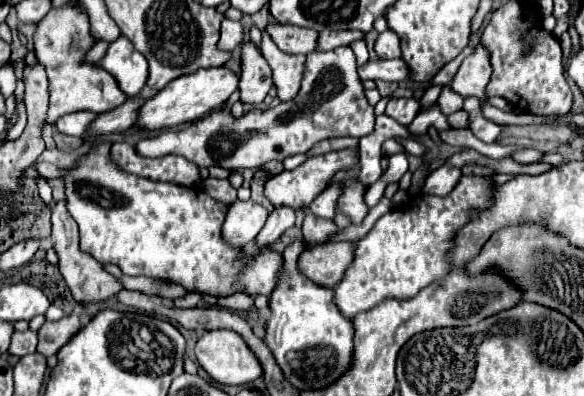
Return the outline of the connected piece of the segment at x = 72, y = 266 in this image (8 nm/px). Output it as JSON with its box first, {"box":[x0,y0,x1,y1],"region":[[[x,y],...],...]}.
{"box":[50,202,124,304],"region":[[[56,202],[52,208],[52,236],[50,236],[50,240],[54,242],[54,250],[60,258],[60,262],[58,262],[60,274],[66,280],[66,284],[68,284],[68,288],[70,288],[70,292],[78,304],[96,304],[96,302],[108,300],[110,296],[118,294],[124,288],[124,284],[118,278],[110,276],[98,260],[92,260],[90,254],[80,250],[78,226],[74,224],[74,218],[68,214],[64,202]]]}

